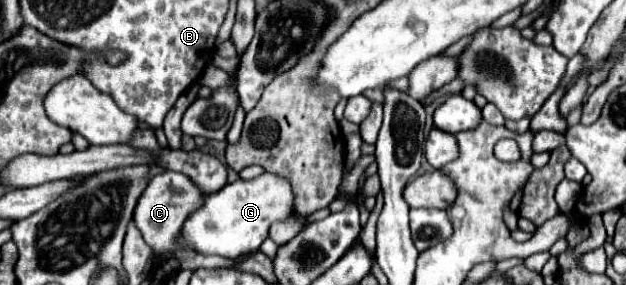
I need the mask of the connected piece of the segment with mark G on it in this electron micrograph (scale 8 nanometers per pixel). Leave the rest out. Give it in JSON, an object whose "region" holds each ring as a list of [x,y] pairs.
{"region":[[[263,172],[253,180],[237,180],[223,186],[219,192],[205,198],[205,206],[193,212],[183,226],[181,242],[193,246],[199,254],[219,254],[237,258],[245,252],[255,252],[269,236],[273,222],[283,222],[293,216],[295,194],[291,182],[283,176]]]}

